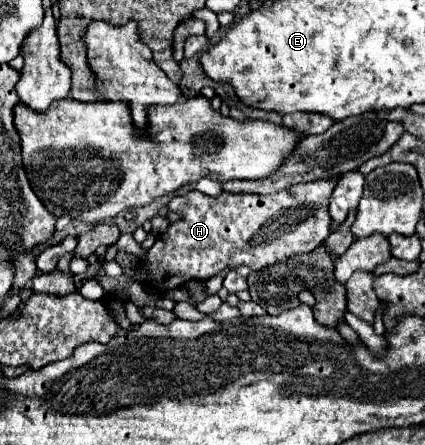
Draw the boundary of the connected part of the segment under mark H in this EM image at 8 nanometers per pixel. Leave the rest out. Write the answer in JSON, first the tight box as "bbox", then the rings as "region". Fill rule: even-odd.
{"bbox":[139,176,341,292],"region":[[[341,176],[291,186],[271,196],[221,192],[213,198],[197,190],[173,196],[169,210],[181,214],[181,220],[169,224],[153,248],[147,250],[141,264],[149,270],[149,276],[139,272],[143,282],[165,292],[165,288],[171,290],[189,280],[215,276],[223,268],[249,266],[261,270],[291,256],[315,250],[331,232],[329,198],[339,178]]]}

